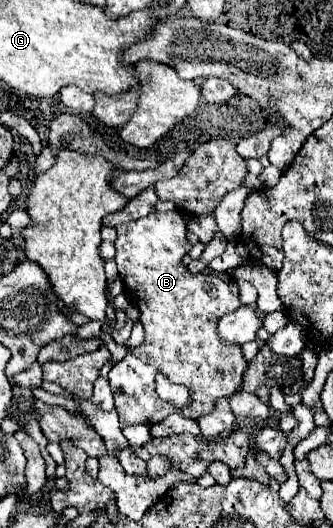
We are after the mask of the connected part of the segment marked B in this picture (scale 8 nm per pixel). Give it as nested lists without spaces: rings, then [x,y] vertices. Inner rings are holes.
[[[154,211],[142,219],[118,225],[116,231],[116,253],[134,253],[118,269],[124,293],[128,291],[130,301],[140,309],[140,323],[146,331],[144,343],[130,349],[108,375],[122,427],[132,423],[158,423],[178,411],[158,397],[158,373],[166,373],[172,383],[182,383],[192,389],[192,405],[182,409],[184,417],[198,419],[210,415],[216,399],[232,397],[240,389],[244,371],[248,369],[242,349],[224,343],[216,331],[220,317],[240,307],[238,283],[224,279],[226,275],[192,275],[184,269],[182,257],[188,255],[192,243],[186,239],[186,221],[178,211]],[[138,253],[146,253],[146,261]]]

